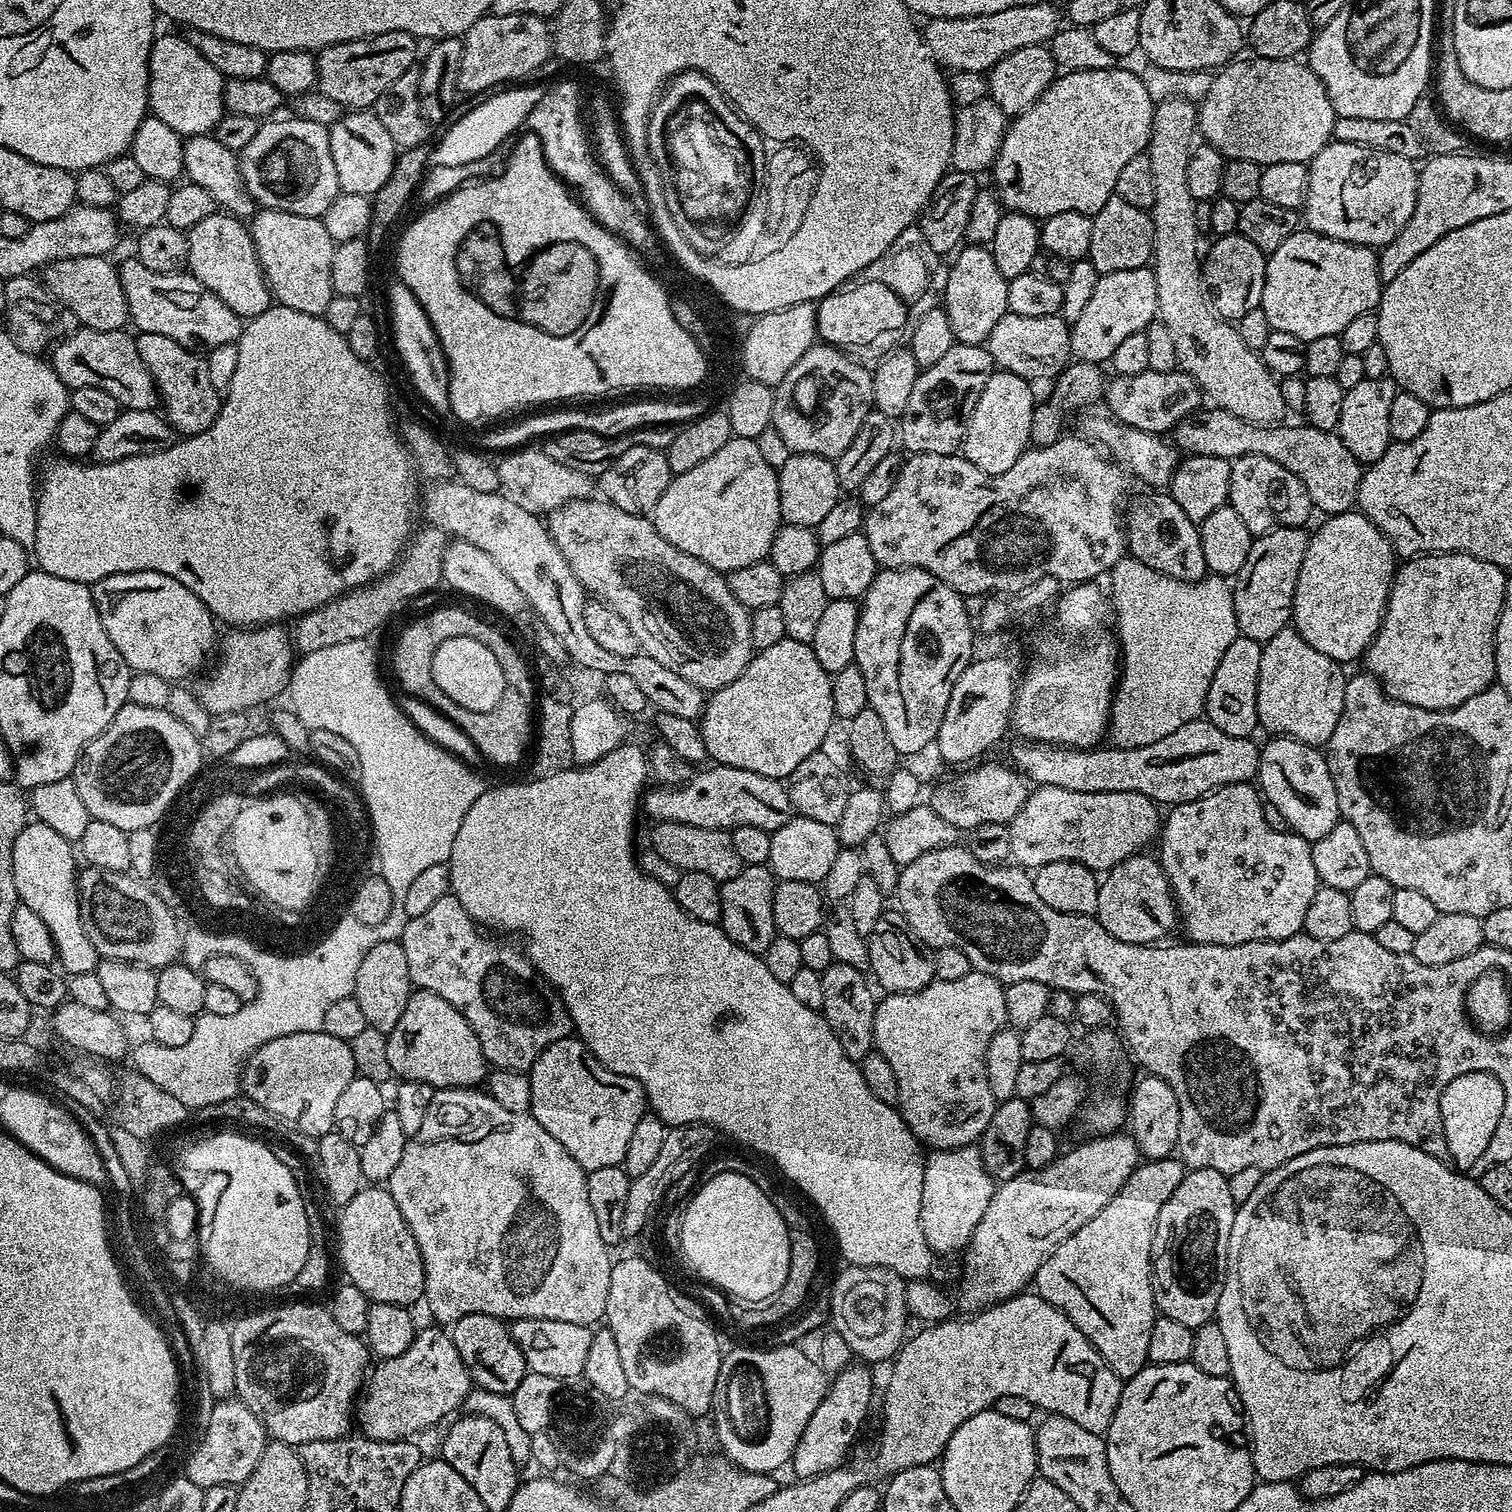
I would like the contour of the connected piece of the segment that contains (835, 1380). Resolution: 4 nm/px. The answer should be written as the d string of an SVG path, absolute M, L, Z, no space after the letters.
M856 1362L847 1368L841 1368L831 1377L828 1393L824 1395L822 1402L818 1402L818 1410L810 1414L810 1422L806 1422L806 1430L802 1430L798 1446L794 1446L790 1468L797 1472L797 1477L807 1478L829 1472L849 1459L848 1451L851 1450L852 1443L868 1416L868 1407L872 1404L871 1371L873 1372L871 1367Z

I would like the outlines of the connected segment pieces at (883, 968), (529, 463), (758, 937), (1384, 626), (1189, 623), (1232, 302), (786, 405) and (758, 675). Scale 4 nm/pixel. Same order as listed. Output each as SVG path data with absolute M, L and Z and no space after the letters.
M885 910L882 918L874 926L872 933L867 936L868 968L870 976L877 985L881 984L885 993L917 992L936 979L934 974L933 949L928 947L918 934L906 922L903 912L899 910Z
M528 446L523 450L509 451L504 456L508 457L496 464L496 473L500 479L499 491L501 493L516 502L518 506L522 506L524 510L537 514L550 514L566 502L570 502L571 500L586 500L593 495L594 484L593 481L592 484L588 481L588 476L584 473L587 471L580 468L571 468L562 462L554 462L554 458L546 458L546 454L539 447L532 447L536 446Z
M750 864L741 867L734 878L720 884L722 914L719 925L742 950L762 954L778 935L774 922L774 890L777 881L767 864Z
M1433 552L1427 556L1413 556L1405 559L1397 567L1396 576L1392 579L1392 589L1384 611L1384 621L1381 622L1378 634L1372 639L1372 645L1366 653L1367 671L1384 685L1384 695L1391 696L1392 699L1403 704L1426 710L1446 710L1454 706L1462 706L1466 698L1474 698L1474 694L1482 694L1482 690L1493 687L1496 679L1496 627L1504 601L1505 579L1505 569L1494 566L1482 558L1474 558L1468 552Z
M1123 555L1118 563L1112 567L1110 573L1112 579L1112 596L1110 592L1110 604L1116 607L1116 628L1120 631L1120 644L1118 652L1122 657L1122 663L1118 668L1118 679L1116 690L1112 698L1112 710L1108 717L1107 735L1112 736L1111 743L1117 748L1141 748L1150 746L1150 742L1158 742L1158 738L1166 738L1166 734L1174 734L1178 726L1186 726L1186 722L1201 719L1206 694L1210 690L1210 678L1214 678L1214 670L1218 670L1218 662L1222 662L1222 654L1226 654L1226 646L1234 642L1238 635L1236 630L1236 619L1234 618L1234 602L1232 601L1232 590L1227 579L1209 575L1203 580L1175 580L1158 570L1150 570L1142 562L1138 562L1133 556Z
M1237 232L1217 237L1214 242L1209 252L1205 253L1202 264L1210 303L1221 319L1237 322L1247 312L1259 307L1265 284L1267 255Z
M823 342L817 343L782 378L780 384L775 385L774 414L772 415L772 427L782 434L786 446L793 454L805 452L815 456L827 456L835 458L854 442L854 434L858 434L858 426L862 426L862 418L873 411L872 406L872 373L866 367L855 364L839 347L829 346Z
M785 639L778 642L774 646L766 646L759 649L753 655L752 661L746 666L746 670L742 670L742 674L738 678L734 678L734 682L730 682L730 686L722 686L718 691L711 693L705 699L704 711L700 713L698 725L702 740L705 742L705 750L707 759L716 764L725 764L726 766L734 766L738 770L754 770L754 774L762 774L766 778L774 778L783 781L794 770L798 770L798 766L805 760L810 758L810 754L821 751L825 747L824 739L828 736L828 731L832 728L832 720L837 719L834 710L834 694L832 693L832 676L826 670L822 670L822 666L818 666L818 658L814 658L814 650L811 643L803 644L797 640Z

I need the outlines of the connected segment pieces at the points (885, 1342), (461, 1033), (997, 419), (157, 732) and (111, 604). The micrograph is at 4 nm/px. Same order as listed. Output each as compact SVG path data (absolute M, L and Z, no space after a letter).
M853 1264L837 1274L830 1291L830 1324L850 1346L853 1357L876 1366L879 1360L891 1361L900 1351L906 1339L904 1327L910 1324L905 1283L903 1276L889 1268L874 1266Z
M413 991L412 996L406 1002L406 1010L402 1010L402 1018L398 1018L398 1026L394 1026L392 1032L387 1033L386 1058L390 1062L392 1076L400 1080L413 1080L414 1082L426 1082L431 1088L476 1088L485 1083L490 1071L490 1065L482 1054L482 1046L470 1030L470 1022L446 1002L446 998L438 998L433 992Z
M1003 370L993 371L992 376L982 386L978 402L968 419L968 429L964 435L962 455L978 470L993 476L1002 474L1004 468L1016 459L1016 453L1024 453L1030 444L1030 418L1037 406L1037 397L1032 397L1033 385L1018 374Z
M127 703L120 707L118 714L114 714L110 726L106 726L106 730L102 730L102 734L95 736L84 748L70 779L91 819L110 822L110 826L118 826L123 832L130 833L137 830L137 825L156 819L176 788L186 779L194 780L197 777L193 769L202 768L200 756L201 741L190 734L190 730L186 730L186 726L182 726L182 722L178 722L178 718L174 718L167 708Z
M157 572L110 574L97 584L91 585L91 589L98 618L102 618L102 626L110 642L114 642L118 654L122 654L122 658L133 672L158 674L158 678L169 682L184 682L191 672L199 673L205 667L204 659L211 654L215 644L217 647L218 632L216 636L215 628L218 626L212 611L195 594L186 590L182 582L166 574Z

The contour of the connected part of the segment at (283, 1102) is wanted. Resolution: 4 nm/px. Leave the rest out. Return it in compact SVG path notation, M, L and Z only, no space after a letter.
M323 1030L292 1032L266 1042L248 1057L240 1087L243 1095L258 1102L258 1106L266 1106L270 1114L278 1114L278 1118L292 1124L302 1134L319 1138L333 1131L334 1106L338 1106L342 1090L350 1086L357 1074L349 1041L330 1038Z

